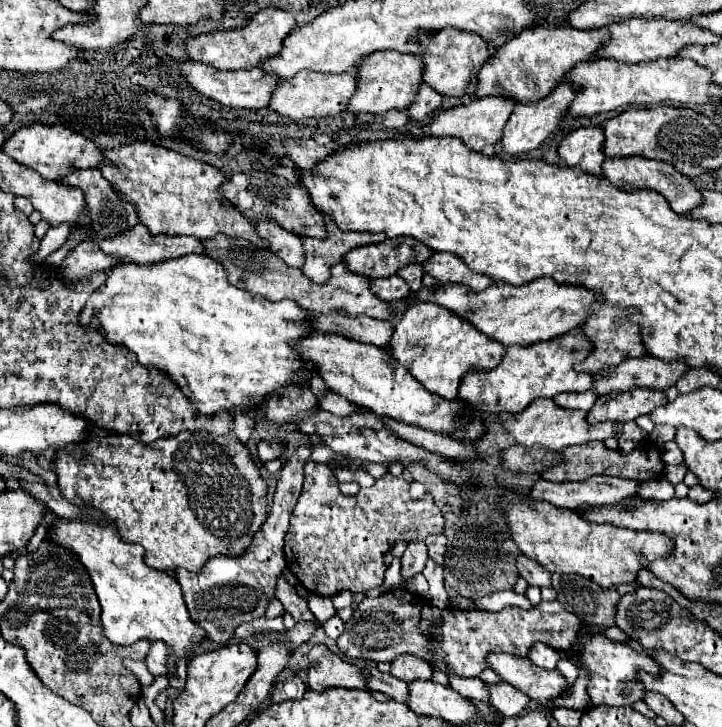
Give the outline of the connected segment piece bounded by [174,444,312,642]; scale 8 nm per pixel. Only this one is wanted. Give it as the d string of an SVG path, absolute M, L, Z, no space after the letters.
M302 444L294 450L294 454L284 462L272 510L262 524L262 528L254 534L250 546L244 550L242 556L214 556L210 558L200 572L190 572L178 568L176 580L182 588L186 608L190 614L196 614L196 624L206 630L206 638L212 642L228 642L234 630L242 622L252 622L262 618L268 604L276 598L276 578L286 566L284 558L284 536L288 532L290 512L300 496L302 482L304 482L304 464L310 460L312 444Z

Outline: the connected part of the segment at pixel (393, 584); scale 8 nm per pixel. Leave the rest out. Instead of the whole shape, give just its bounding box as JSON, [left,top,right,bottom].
[365,559,402,597]

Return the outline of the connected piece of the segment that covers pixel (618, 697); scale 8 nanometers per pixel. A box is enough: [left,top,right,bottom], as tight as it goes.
[576,634,660,706]

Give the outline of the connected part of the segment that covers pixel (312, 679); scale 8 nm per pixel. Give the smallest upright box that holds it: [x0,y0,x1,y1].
[308,644,368,690]

